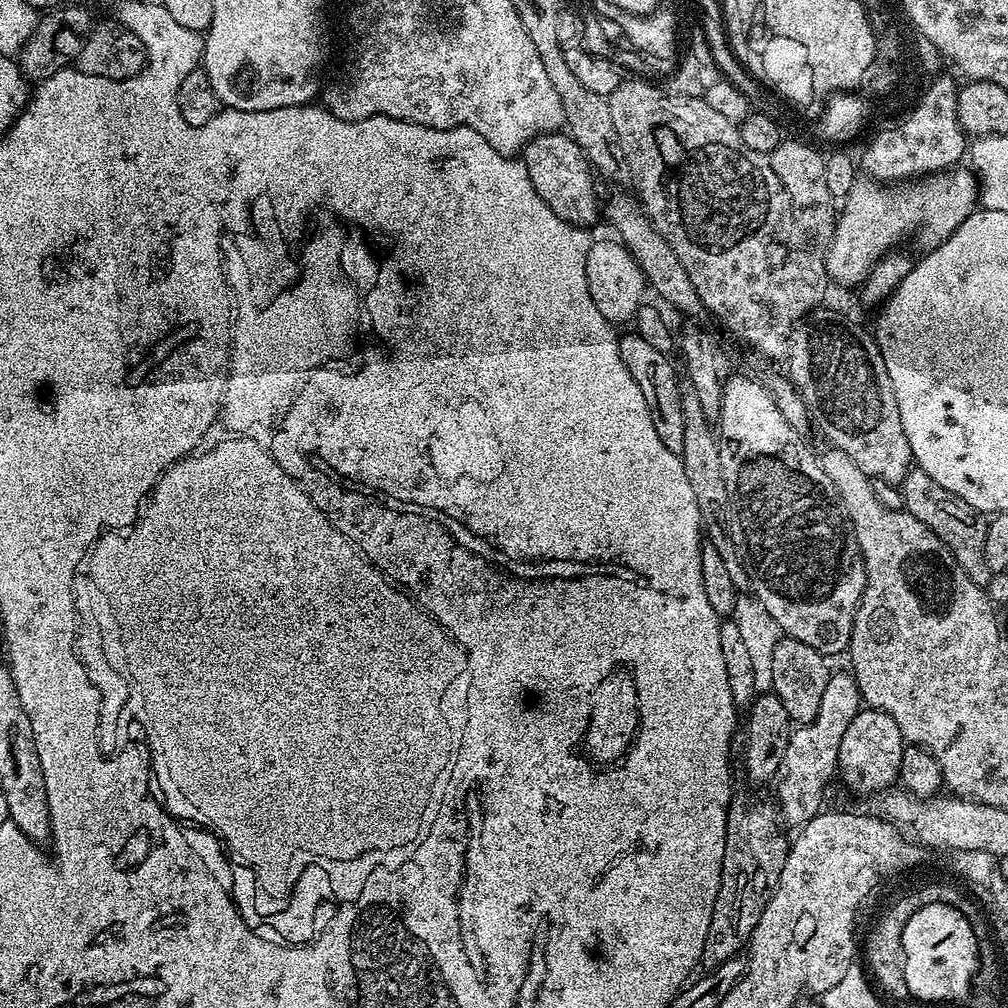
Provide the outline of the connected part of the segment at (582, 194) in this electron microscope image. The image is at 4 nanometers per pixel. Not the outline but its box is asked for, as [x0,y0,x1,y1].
[522,130,602,230]

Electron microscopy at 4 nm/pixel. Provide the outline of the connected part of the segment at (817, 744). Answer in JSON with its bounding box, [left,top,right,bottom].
[774,672,862,824]

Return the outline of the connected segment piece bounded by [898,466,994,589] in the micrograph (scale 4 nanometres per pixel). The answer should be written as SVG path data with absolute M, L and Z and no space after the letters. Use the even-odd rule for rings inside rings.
M911 467L906 474L906 478L898 485L902 494L904 503L903 511L908 512L922 526L926 526L940 539L950 550L954 562L962 566L966 578L974 582L978 587L987 589L994 573L986 562L986 530L988 529L988 520L985 513L977 512L966 502L957 500L955 496L949 496L926 474L921 468Z

